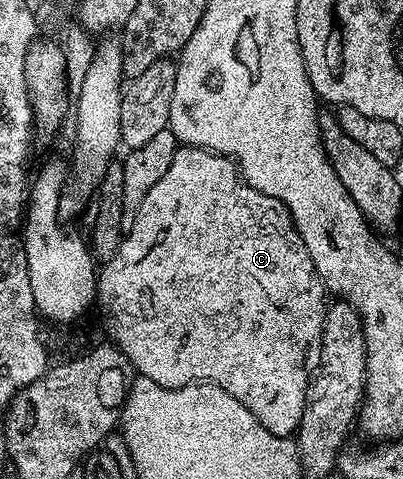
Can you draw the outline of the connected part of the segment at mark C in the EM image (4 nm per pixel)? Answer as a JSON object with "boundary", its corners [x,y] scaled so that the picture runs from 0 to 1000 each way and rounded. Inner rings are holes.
{"boundary":[[[471,305],[437,307],[419,351],[390,380],[352,403],[345,436],[335,443],[335,461],[323,461],[295,518],[273,543],[253,553],[241,576],[241,643],[256,649],[256,668],[266,674],[273,716],[305,737],[305,749],[328,760],[342,783],[390,797],[402,810],[454,810],[476,800],[479,789],[538,804],[548,814],[578,823],[658,898],[690,910],[722,910],[739,904],[747,864],[757,856],[762,808],[792,764],[797,747],[797,706],[801,674],[811,662],[814,628],[801,628],[806,603],[782,568],[782,549],[772,545],[767,522],[757,522],[757,505],[737,489],[732,468],[712,445],[712,432],[687,413],[658,405],[648,397],[623,392],[603,382],[593,353],[561,326],[541,326],[511,309]]]}

